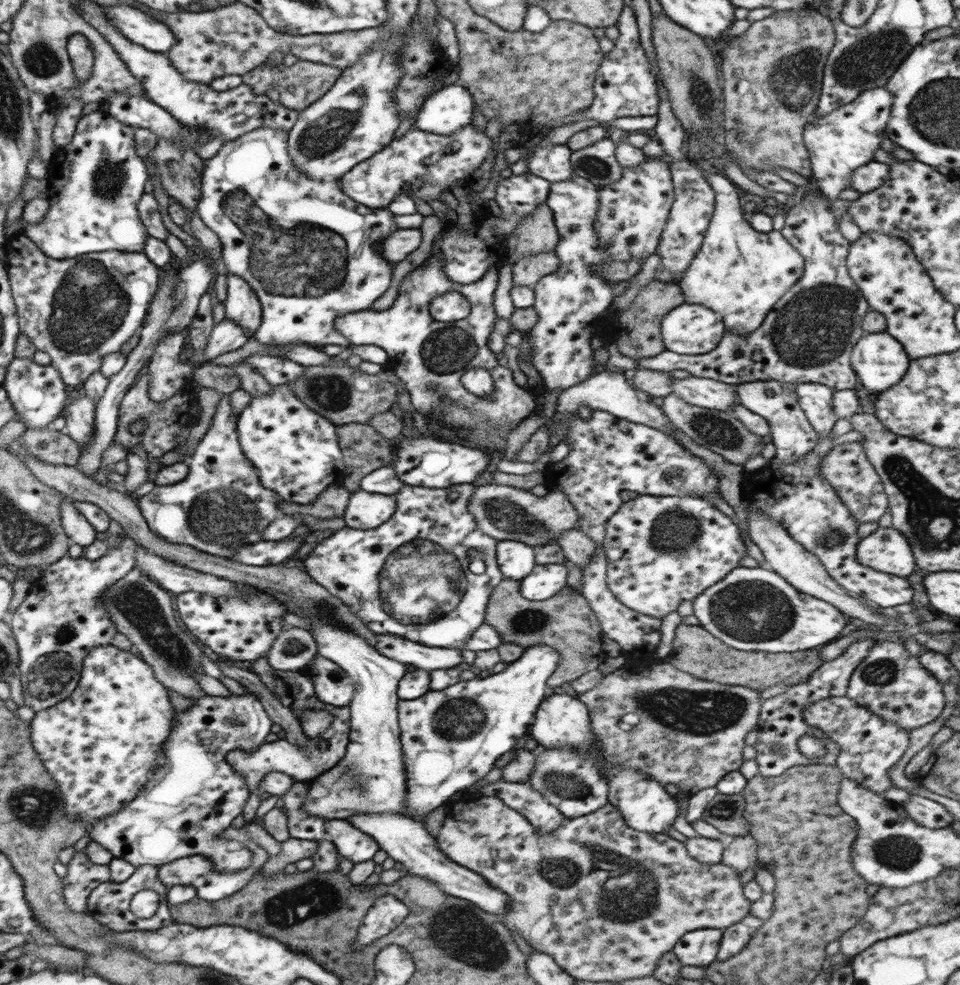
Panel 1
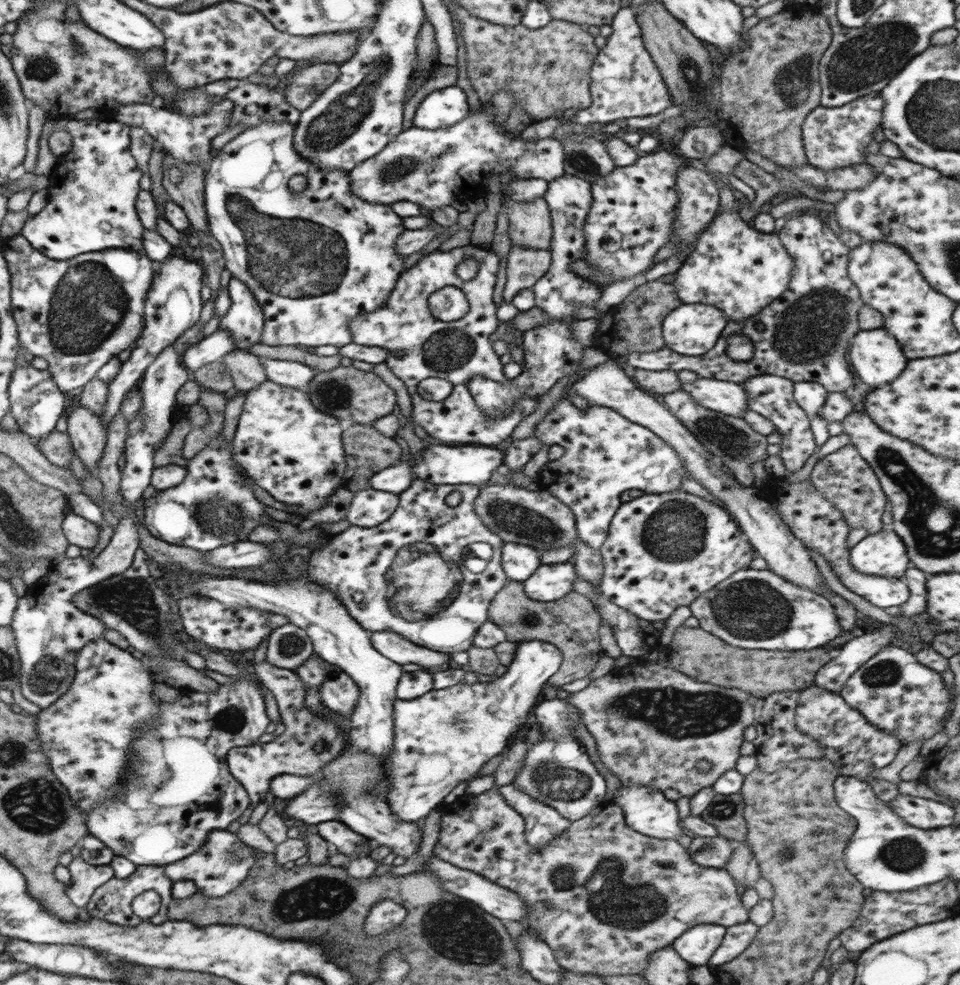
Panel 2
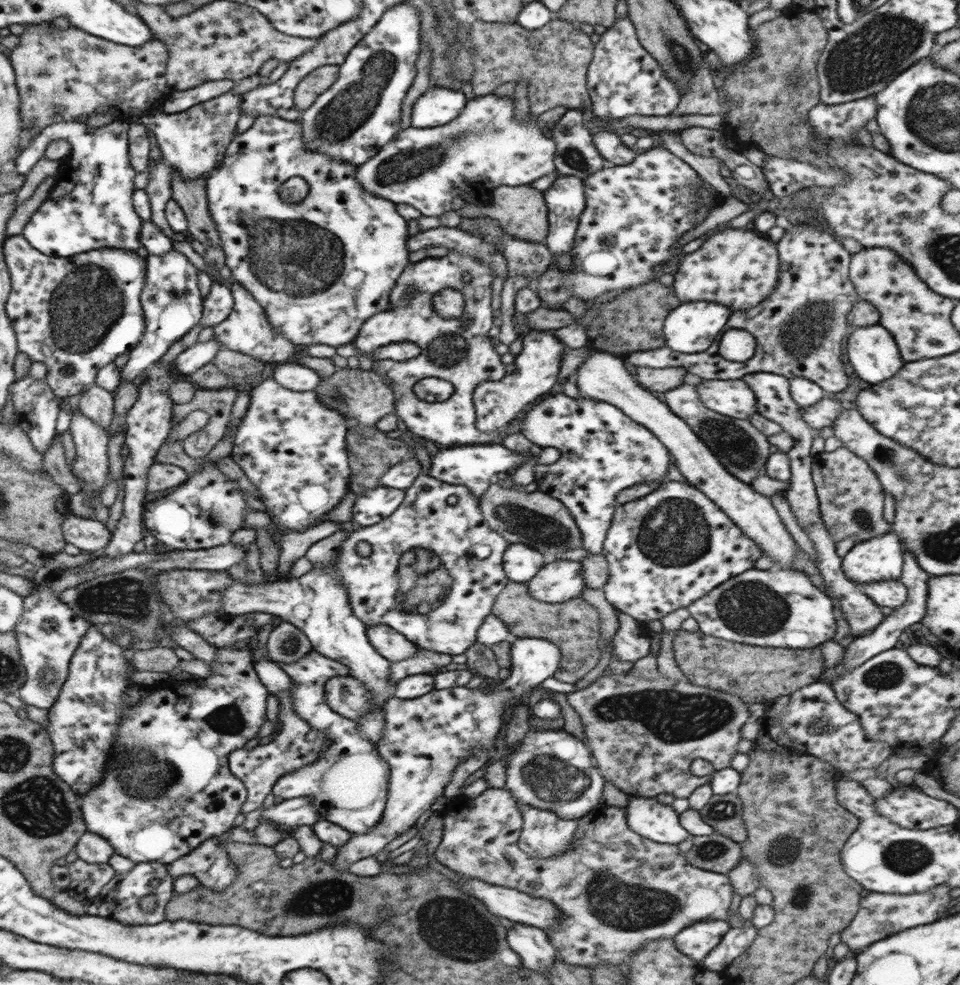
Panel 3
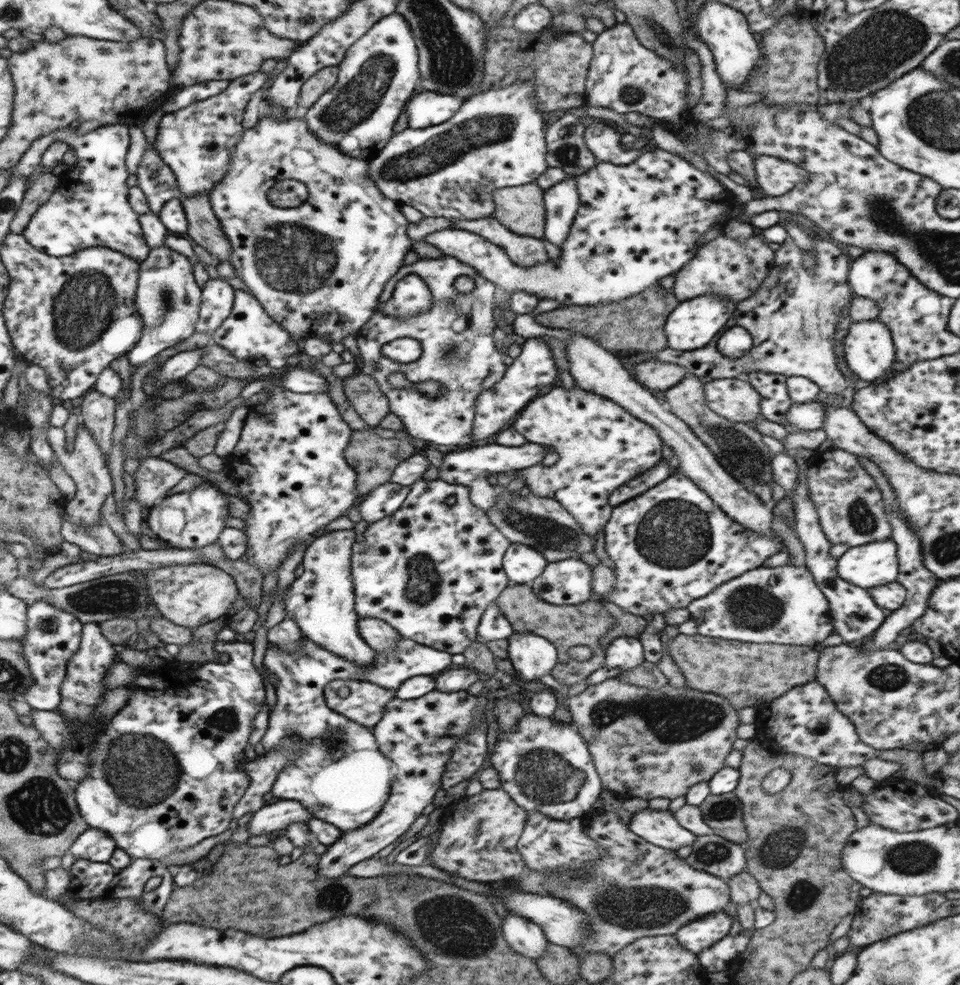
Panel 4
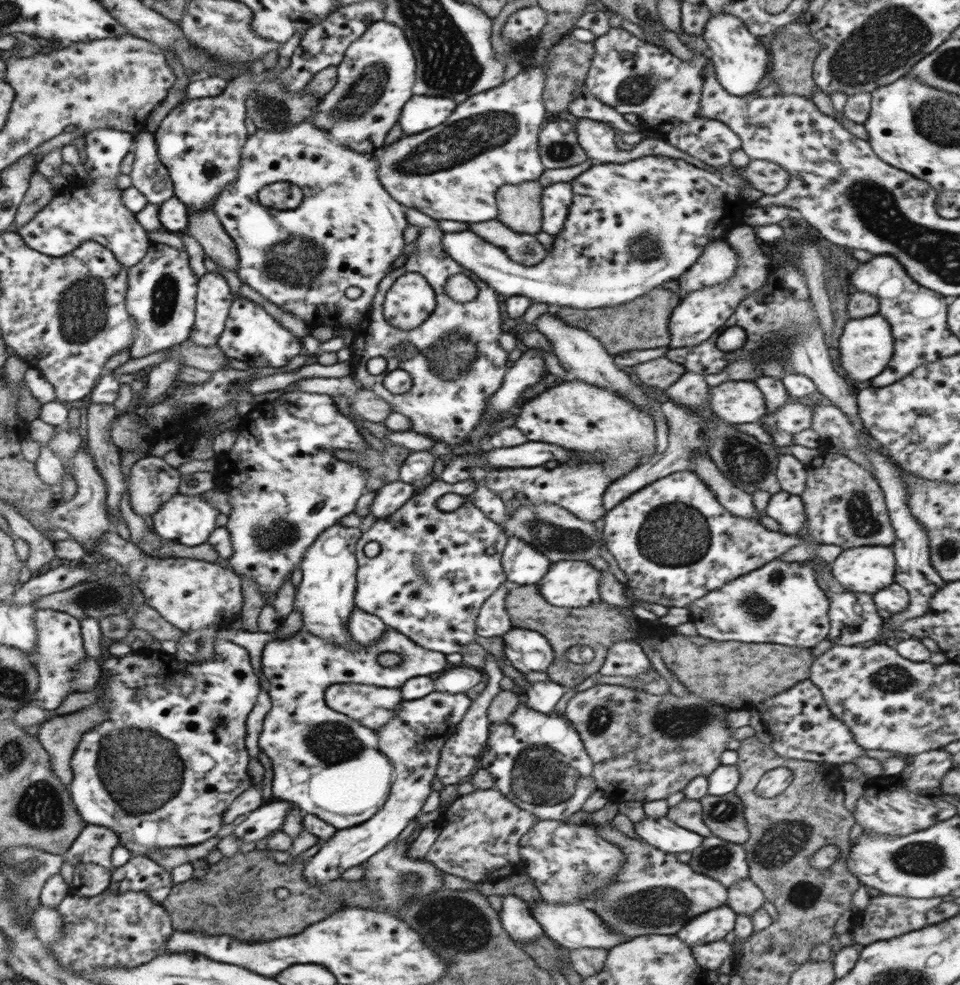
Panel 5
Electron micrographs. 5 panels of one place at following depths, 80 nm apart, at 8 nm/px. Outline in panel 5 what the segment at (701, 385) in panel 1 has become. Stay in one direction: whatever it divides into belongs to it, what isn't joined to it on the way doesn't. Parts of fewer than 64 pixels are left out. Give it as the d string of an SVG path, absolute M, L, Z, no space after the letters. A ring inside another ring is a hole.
M730 381L709 389L710 408L731 424L757 422L767 413L765 396L754 381Z

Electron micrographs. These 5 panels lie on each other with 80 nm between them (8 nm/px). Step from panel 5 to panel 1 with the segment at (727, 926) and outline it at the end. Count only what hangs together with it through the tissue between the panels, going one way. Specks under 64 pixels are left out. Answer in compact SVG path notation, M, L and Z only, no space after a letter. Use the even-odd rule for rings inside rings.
M703 928L687 932L673 948L686 966L706 967L717 960L723 929Z

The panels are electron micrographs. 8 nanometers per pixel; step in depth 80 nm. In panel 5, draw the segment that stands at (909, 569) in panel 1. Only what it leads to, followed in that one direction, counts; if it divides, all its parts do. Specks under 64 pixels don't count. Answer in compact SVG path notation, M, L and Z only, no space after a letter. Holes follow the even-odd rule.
M859 546L844 549L834 562L831 573L844 588L864 594L876 594L895 582L895 556L892 546Z

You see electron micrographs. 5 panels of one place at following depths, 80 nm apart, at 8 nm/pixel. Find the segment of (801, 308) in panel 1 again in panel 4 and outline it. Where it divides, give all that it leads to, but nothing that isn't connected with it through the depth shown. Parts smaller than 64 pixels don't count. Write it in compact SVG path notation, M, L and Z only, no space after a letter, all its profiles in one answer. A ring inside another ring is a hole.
M786 238L775 246L773 268L760 285L758 294L737 304L733 316L726 321L725 329L742 326L751 335L752 348L740 358L721 358L717 355L717 341L696 350L674 350L666 347L656 351L649 360L682 366L694 377L714 379L738 378L741 374L766 372L782 374L787 378L804 377L815 383L826 394L842 394L848 385L844 374L838 370L834 355L834 334L836 323L843 309L849 308L855 294L848 284L852 258L844 247L836 242L812 239L814 242L814 269L804 269L804 251Z

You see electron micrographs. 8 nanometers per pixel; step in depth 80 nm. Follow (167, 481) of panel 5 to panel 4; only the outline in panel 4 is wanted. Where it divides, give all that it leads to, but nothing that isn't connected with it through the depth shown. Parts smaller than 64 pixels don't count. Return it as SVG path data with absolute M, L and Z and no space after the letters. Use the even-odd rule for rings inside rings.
M148 457L137 467L134 473L135 499L146 511L164 500L187 473L160 457Z

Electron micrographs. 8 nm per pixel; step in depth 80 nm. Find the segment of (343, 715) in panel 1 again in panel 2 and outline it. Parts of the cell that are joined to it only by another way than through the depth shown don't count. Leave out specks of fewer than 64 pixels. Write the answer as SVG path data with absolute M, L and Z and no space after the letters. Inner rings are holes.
M268 661L253 664L251 668L261 684L274 695L286 727L281 736L268 744L235 747L226 756L232 777L246 790L249 807L255 808L266 799L272 778L281 775L314 776L324 765L336 760L345 749L346 734L340 733L334 723L319 721L316 713L310 711L310 706L306 706L304 700L305 684L293 670L278 668Z

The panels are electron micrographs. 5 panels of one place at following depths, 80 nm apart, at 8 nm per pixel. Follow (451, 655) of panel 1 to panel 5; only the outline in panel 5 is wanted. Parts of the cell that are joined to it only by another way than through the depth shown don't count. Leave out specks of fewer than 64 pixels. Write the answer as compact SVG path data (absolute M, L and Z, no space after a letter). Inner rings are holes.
M358 607L352 609L351 616L348 617L347 629L353 640L360 645L373 645L387 628L381 618Z

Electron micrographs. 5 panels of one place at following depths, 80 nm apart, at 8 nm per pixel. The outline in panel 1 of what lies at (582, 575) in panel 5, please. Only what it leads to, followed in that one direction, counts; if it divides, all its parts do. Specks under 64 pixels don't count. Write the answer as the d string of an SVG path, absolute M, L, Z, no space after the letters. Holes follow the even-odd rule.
M554 563L536 565L526 578L520 580L520 592L529 601L543 601L567 587L568 567Z

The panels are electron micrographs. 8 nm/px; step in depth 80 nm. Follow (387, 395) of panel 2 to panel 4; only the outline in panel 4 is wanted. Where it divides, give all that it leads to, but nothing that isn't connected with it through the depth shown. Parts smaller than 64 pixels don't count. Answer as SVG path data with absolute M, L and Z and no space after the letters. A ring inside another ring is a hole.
M356 371L342 379L342 382L344 394L352 408L355 408L360 418L370 428L379 426L380 421L391 413L388 397L380 390L378 383L372 377Z

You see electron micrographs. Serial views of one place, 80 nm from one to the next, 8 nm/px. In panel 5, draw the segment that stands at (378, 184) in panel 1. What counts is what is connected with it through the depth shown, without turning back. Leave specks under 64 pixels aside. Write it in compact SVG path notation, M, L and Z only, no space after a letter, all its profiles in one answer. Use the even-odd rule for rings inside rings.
M546 62L540 66L534 66L529 69L524 69L514 76L514 78L504 81L501 86L496 86L490 90L473 94L470 98L464 100L460 104L456 105L456 108L452 111L452 114L442 124L420 132L420 134L406 134L401 139L395 141L389 147L385 147L385 153L379 159L378 178L382 183L382 186L388 191L388 194L395 198L401 205L406 208L412 208L427 214L430 218L436 220L451 220L461 223L472 222L486 222L488 220L497 218L497 202L495 196L497 190L502 185L519 185L526 181L538 181L541 178L541 174L545 171L544 165L540 162L539 155L539 142L538 133L542 128L542 121L546 118L546 103L545 103L545 76L547 75L547 68L549 64Z

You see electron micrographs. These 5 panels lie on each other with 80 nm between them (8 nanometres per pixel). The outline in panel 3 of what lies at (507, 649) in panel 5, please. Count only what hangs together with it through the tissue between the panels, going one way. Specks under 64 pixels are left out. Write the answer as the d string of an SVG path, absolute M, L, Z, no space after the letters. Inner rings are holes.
M517 638L511 642L511 668L510 676L505 681L498 681L492 689L469 689L465 686L454 687L453 689L434 689L424 694L423 697L401 699L392 696L385 702L386 708L386 726L382 733L382 740L378 742L377 752L390 768L388 797L383 812L383 817L376 828L366 834L351 833L350 840L346 846L338 848L338 854L334 862L330 864L340 871L348 870L354 862L377 856L389 842L408 831L416 824L419 816L422 816L426 810L434 804L435 800L444 795L444 788L450 782L454 769L468 758L476 754L476 750L486 750L491 752L495 746L503 745L502 733L506 728L508 715L512 710L516 710L518 705L528 704L528 696L532 688L535 690L538 684L544 682L546 678L554 676L559 670L559 664L562 658L561 650L549 640L543 638Z

